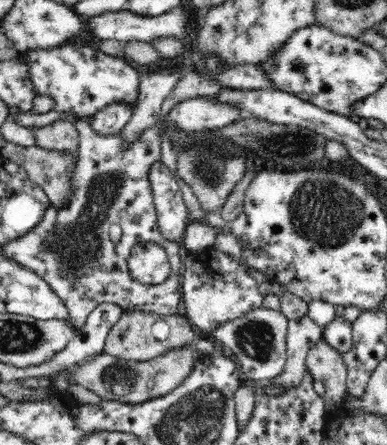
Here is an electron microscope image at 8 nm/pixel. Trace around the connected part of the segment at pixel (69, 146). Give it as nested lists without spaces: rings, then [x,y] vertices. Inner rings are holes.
[[[58,119],[49,126],[34,127],[35,145],[48,150],[78,153],[79,132],[70,120]]]

